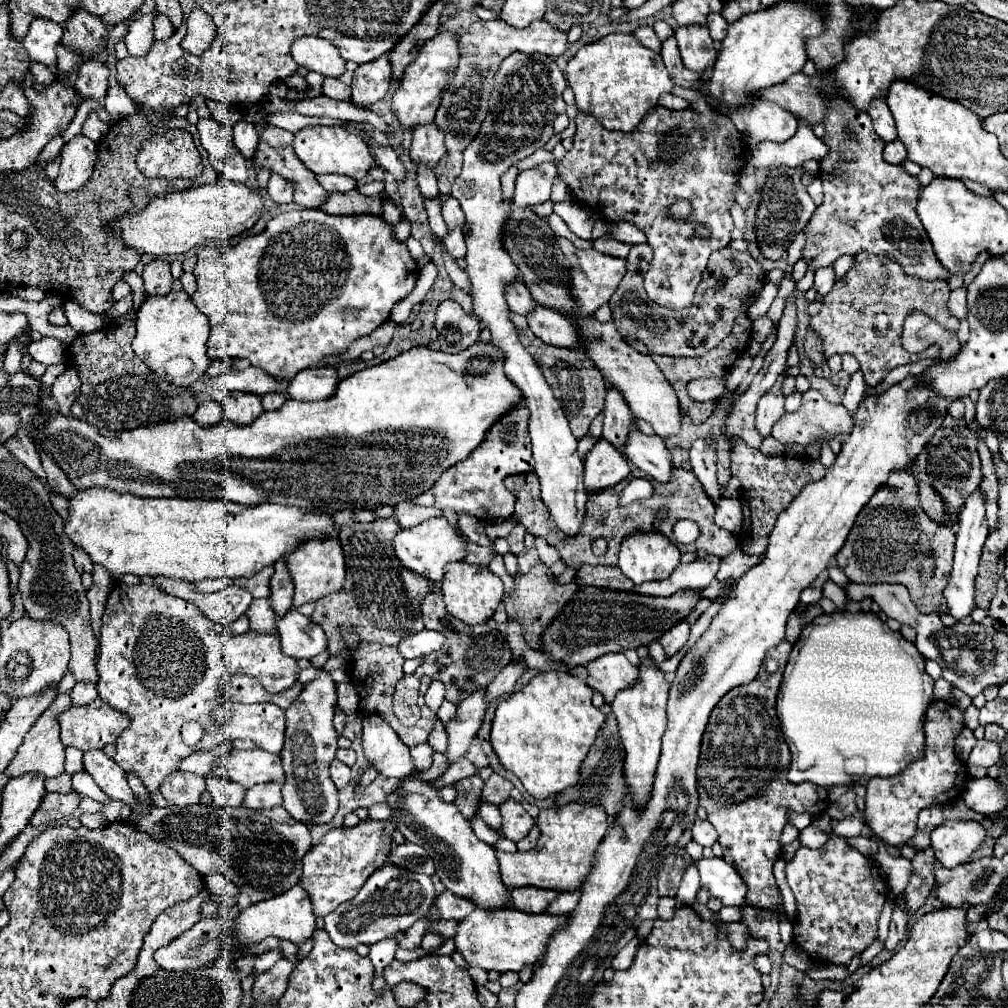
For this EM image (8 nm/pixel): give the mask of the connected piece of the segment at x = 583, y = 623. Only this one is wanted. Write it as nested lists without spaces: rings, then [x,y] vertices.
[[[579,586],[575,596],[555,616],[555,620],[543,630],[541,644],[543,652],[555,662],[563,662],[571,668],[585,666],[587,662],[609,654],[623,652],[625,648],[647,646],[659,640],[679,620],[685,620],[701,592],[675,592],[669,598],[663,596],[641,596],[637,592],[621,592],[593,586]]]

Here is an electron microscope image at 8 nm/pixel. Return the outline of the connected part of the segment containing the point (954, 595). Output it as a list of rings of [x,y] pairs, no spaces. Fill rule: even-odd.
[[[977,490],[969,500],[965,502],[965,508],[959,516],[957,522],[957,542],[955,542],[955,558],[953,558],[953,570],[949,574],[949,584],[943,590],[949,614],[957,622],[965,622],[971,612],[975,610],[975,578],[977,578],[977,568],[979,568],[979,558],[981,550],[985,544],[989,530],[987,530],[987,520],[985,520],[985,508],[983,508],[983,494]]]

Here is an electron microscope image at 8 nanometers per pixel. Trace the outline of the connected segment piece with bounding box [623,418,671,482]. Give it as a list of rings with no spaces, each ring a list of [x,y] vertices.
[[[635,418],[631,422],[627,438],[629,440],[623,444],[627,460],[633,466],[645,470],[651,478],[655,478],[659,482],[669,480],[669,476],[671,476],[671,454],[667,452],[663,438],[641,434],[637,424],[635,424]]]

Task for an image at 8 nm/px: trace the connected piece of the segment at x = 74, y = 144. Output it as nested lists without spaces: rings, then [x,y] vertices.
[[[77,134],[61,148],[63,160],[61,160],[59,176],[55,178],[57,190],[71,192],[81,188],[85,180],[89,180],[95,164],[95,150],[97,150],[97,142],[93,142],[83,134]]]

